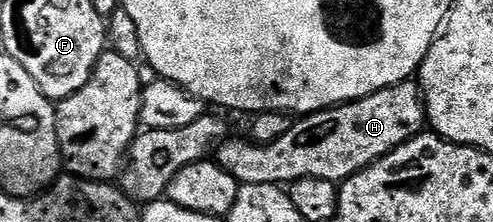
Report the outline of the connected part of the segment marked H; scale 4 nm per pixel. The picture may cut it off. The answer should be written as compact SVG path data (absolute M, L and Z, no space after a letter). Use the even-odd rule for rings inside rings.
M409 81L353 103L339 103L337 107L327 107L325 111L297 118L290 133L278 137L278 141L253 143L248 137L225 138L215 148L214 155L220 166L242 185L291 185L306 177L343 181L421 134L425 127L424 92L420 90L419 82Z

